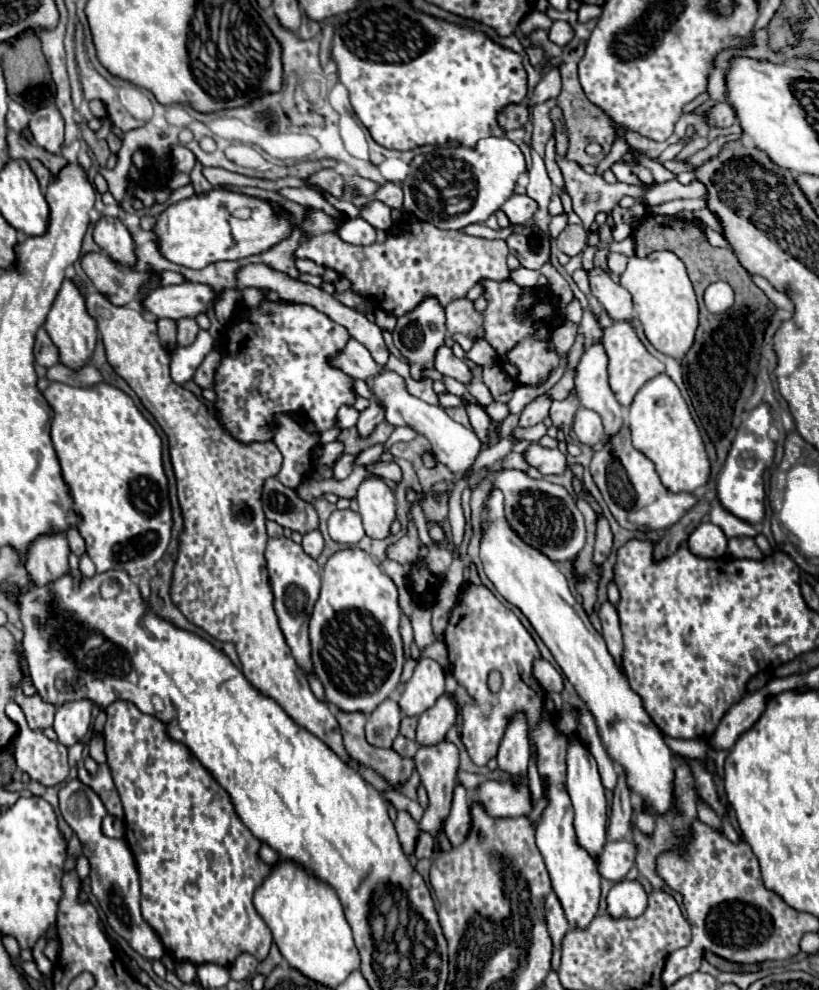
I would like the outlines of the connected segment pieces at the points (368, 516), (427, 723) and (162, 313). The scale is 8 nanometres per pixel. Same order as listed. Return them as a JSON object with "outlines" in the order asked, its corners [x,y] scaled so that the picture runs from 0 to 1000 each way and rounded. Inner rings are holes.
{"outlines":[[[[447,482],[442,486],[437,494],[437,512],[449,542],[476,542],[476,532],[484,526],[484,510],[476,492],[466,484]]],[[[542,700],[530,714],[518,718],[510,726],[510,738],[508,748],[513,753],[530,753],[545,744],[545,738],[557,732],[559,724],[559,712],[557,704]]],[[[220,286],[205,290],[190,290],[176,300],[176,314],[190,322],[222,322],[252,316],[264,302],[264,296],[244,286]]]]}

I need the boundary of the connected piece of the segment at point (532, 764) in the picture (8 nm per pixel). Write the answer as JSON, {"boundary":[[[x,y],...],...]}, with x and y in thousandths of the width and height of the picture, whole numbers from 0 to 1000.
{"boundary":[[[648,754],[648,765],[645,773],[643,785],[646,788],[647,799],[650,801],[650,811],[653,812],[661,806],[663,796],[654,773],[654,756],[652,754]]]}

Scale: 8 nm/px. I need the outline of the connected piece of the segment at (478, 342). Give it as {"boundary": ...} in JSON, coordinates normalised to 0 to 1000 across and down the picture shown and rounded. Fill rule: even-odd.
{"boundary":[[[582,340],[575,343],[578,348],[570,358],[574,364],[589,371],[606,365],[606,356],[593,343]]]}

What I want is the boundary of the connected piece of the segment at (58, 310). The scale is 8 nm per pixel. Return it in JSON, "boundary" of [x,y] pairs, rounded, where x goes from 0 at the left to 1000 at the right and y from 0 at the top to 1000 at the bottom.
{"boundary":[[[78,282],[71,300],[59,316],[59,322],[54,326],[54,332],[59,334],[61,342],[66,344],[66,348],[71,351],[73,357],[73,367],[83,369],[83,373],[100,373],[103,369],[110,367],[112,357],[117,353],[117,344],[120,344],[120,334],[117,334],[117,326],[115,322],[107,318],[105,310],[103,310],[103,300],[95,294],[95,290],[88,286],[88,282]]]}

